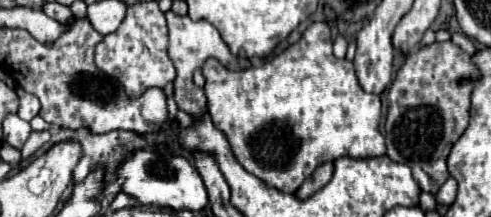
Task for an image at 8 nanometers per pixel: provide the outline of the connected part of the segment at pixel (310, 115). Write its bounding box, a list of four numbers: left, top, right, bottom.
[202,23,386,193]

